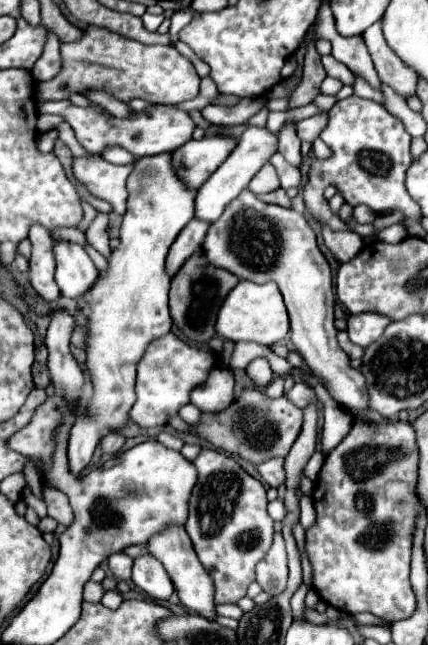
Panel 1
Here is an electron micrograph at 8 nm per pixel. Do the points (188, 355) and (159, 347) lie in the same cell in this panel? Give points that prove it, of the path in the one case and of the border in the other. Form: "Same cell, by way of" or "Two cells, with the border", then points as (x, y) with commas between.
Same cell, by way of (185, 357)

